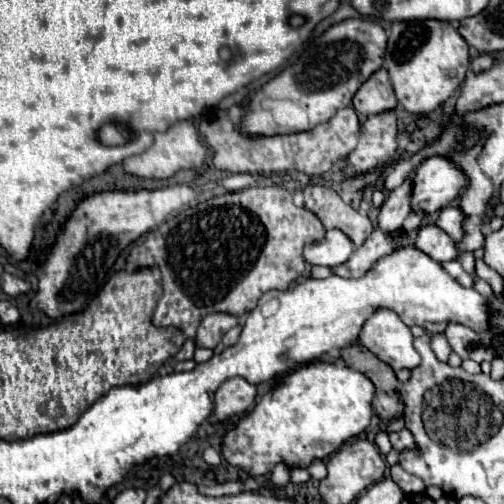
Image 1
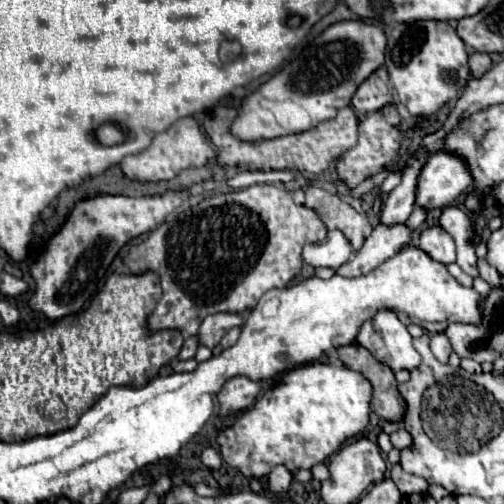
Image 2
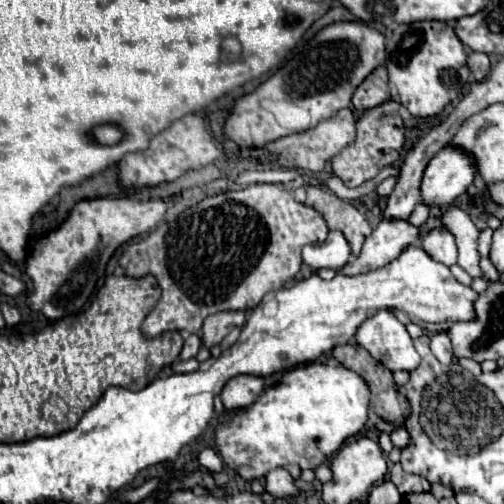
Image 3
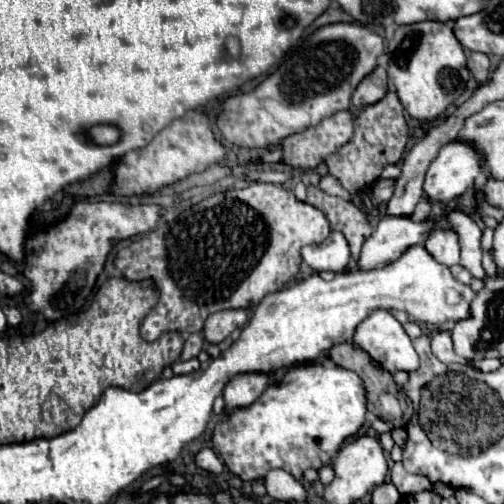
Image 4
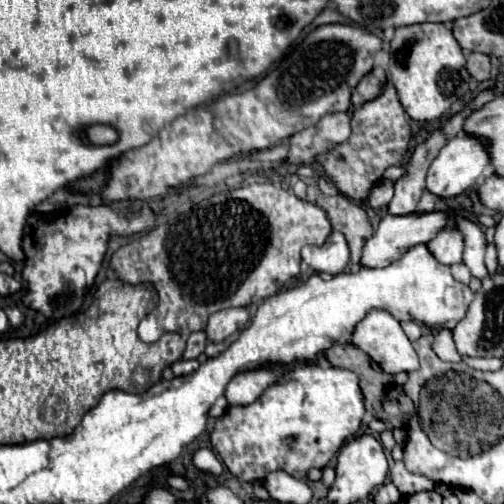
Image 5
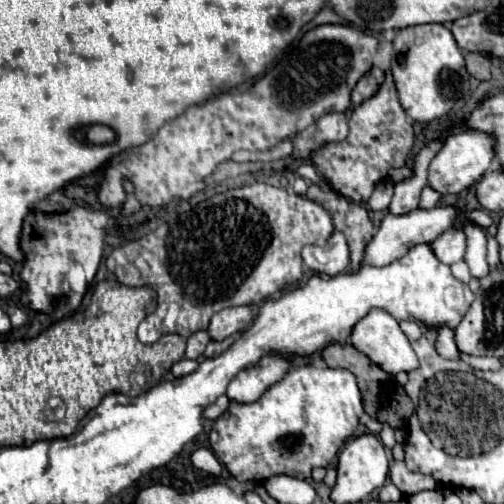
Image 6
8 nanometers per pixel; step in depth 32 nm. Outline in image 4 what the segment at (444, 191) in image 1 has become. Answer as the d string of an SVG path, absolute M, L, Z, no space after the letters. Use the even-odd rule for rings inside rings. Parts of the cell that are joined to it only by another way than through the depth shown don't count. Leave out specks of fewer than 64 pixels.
M454 140L446 144L428 166L424 196L428 196L430 202L448 204L474 186L474 180L480 172L480 154L472 146Z

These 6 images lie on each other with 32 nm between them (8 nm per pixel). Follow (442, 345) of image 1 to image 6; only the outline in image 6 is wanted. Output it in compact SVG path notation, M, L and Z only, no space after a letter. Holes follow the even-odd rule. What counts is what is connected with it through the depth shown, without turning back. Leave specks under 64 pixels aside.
M442 326L438 330L438 338L436 338L436 350L442 358L446 360L458 360L460 358L460 352L456 348L456 342L454 342L454 330L448 328L448 326Z

